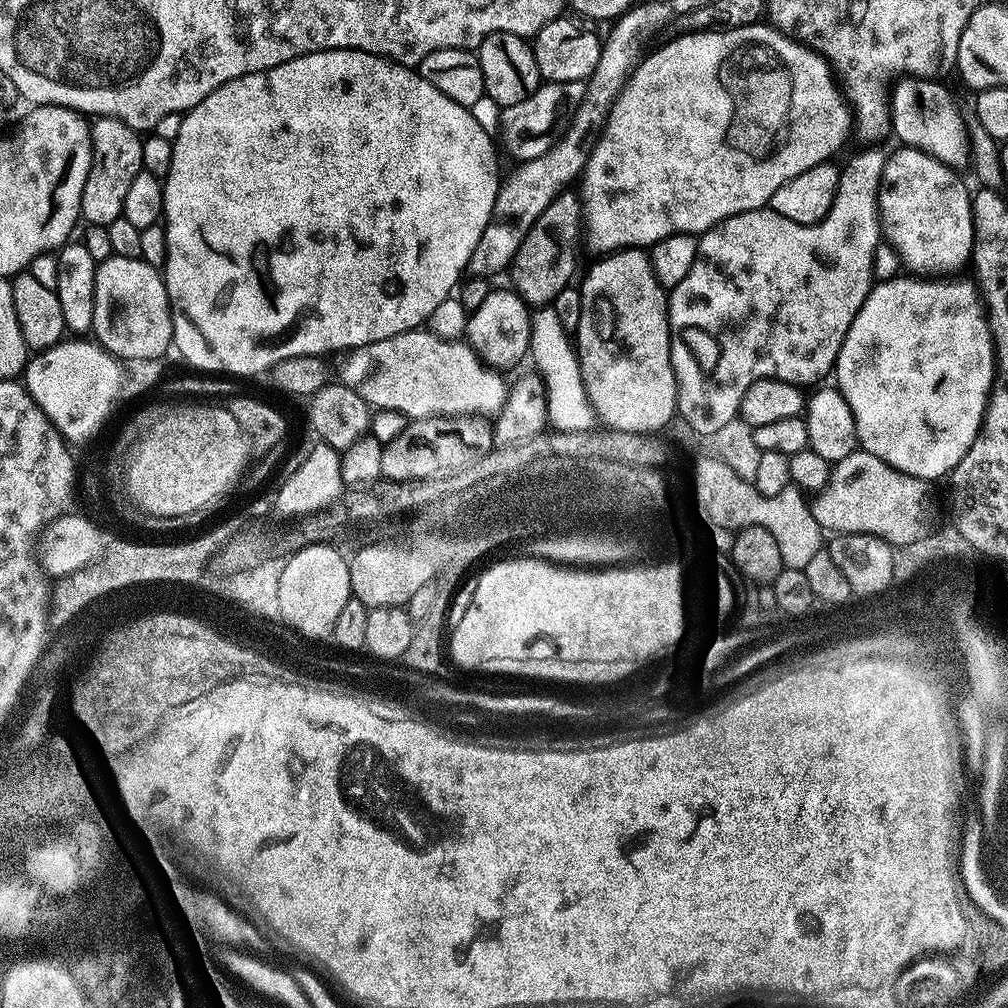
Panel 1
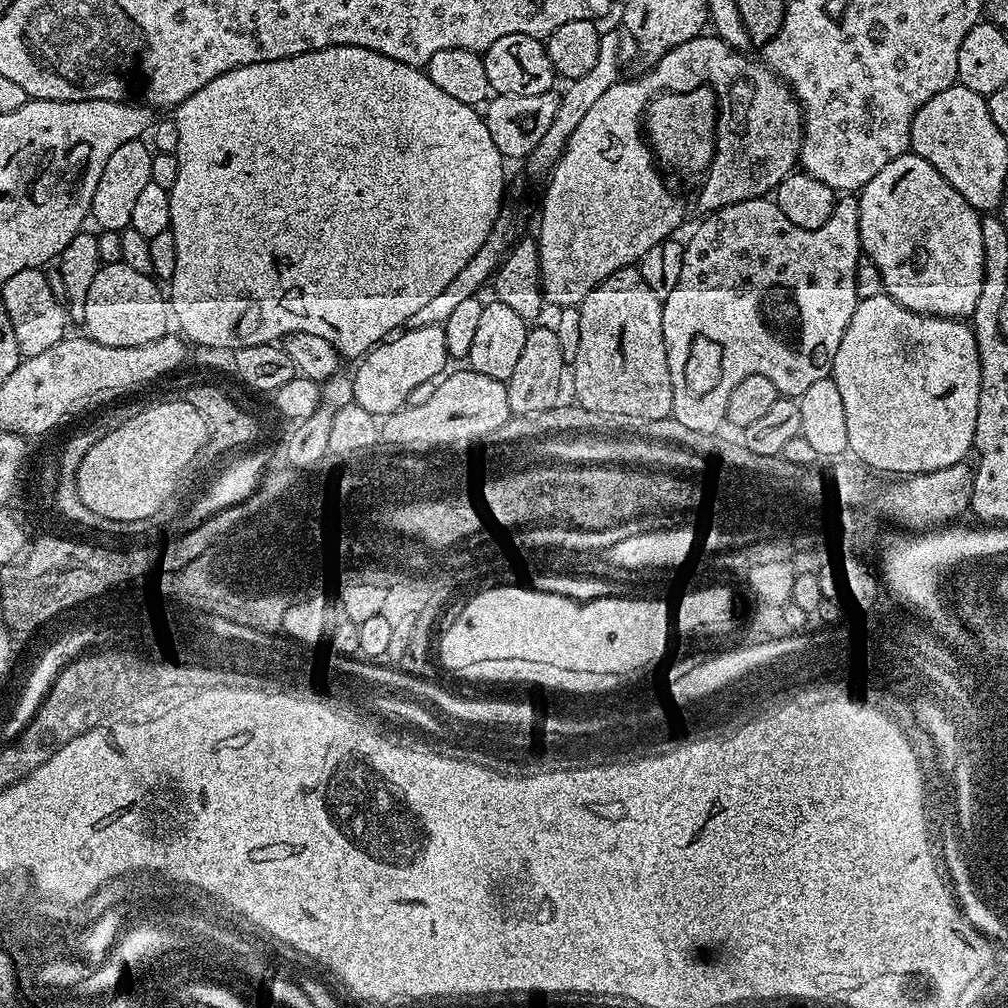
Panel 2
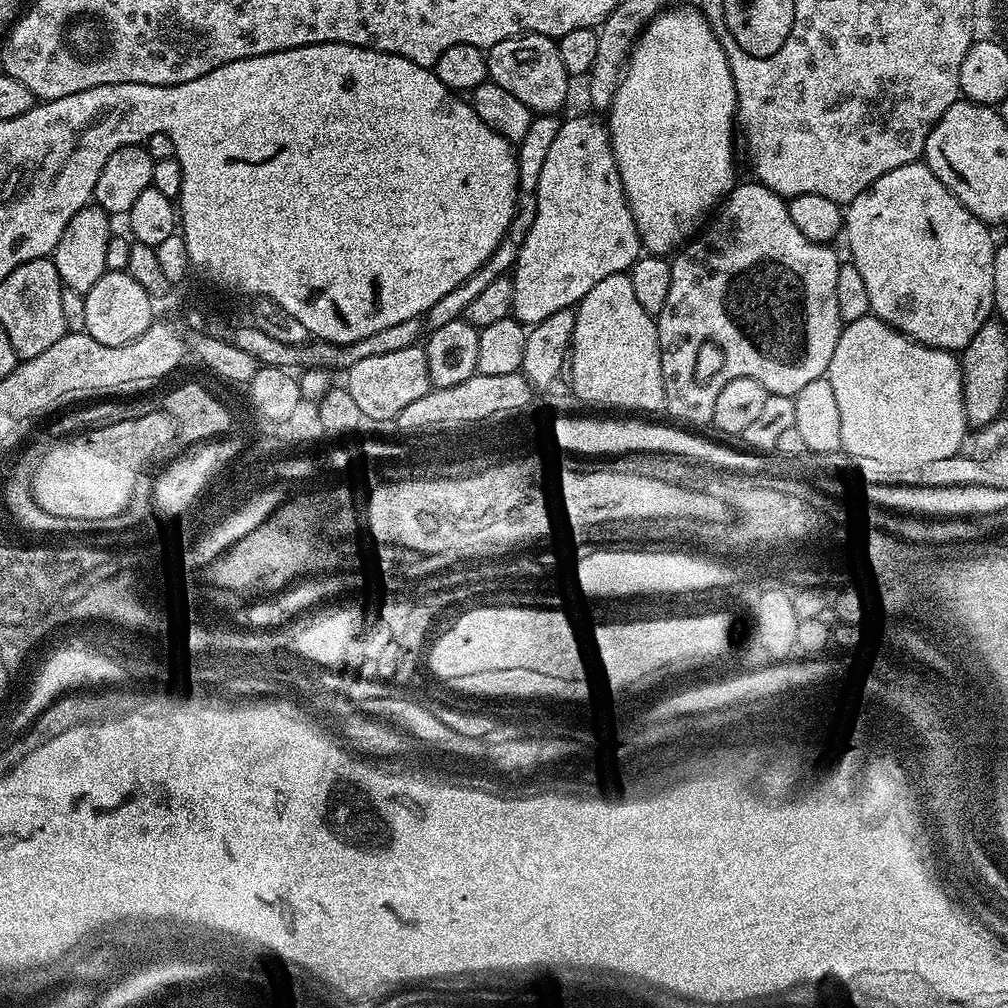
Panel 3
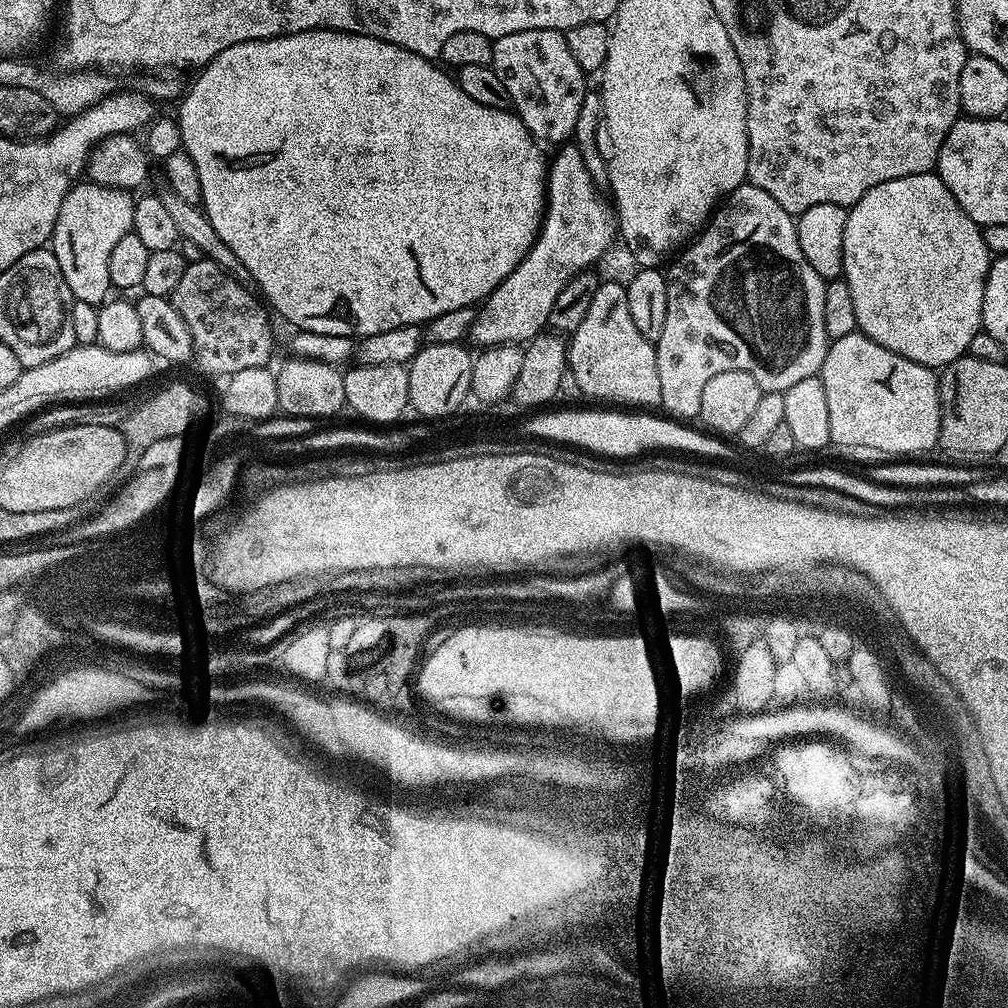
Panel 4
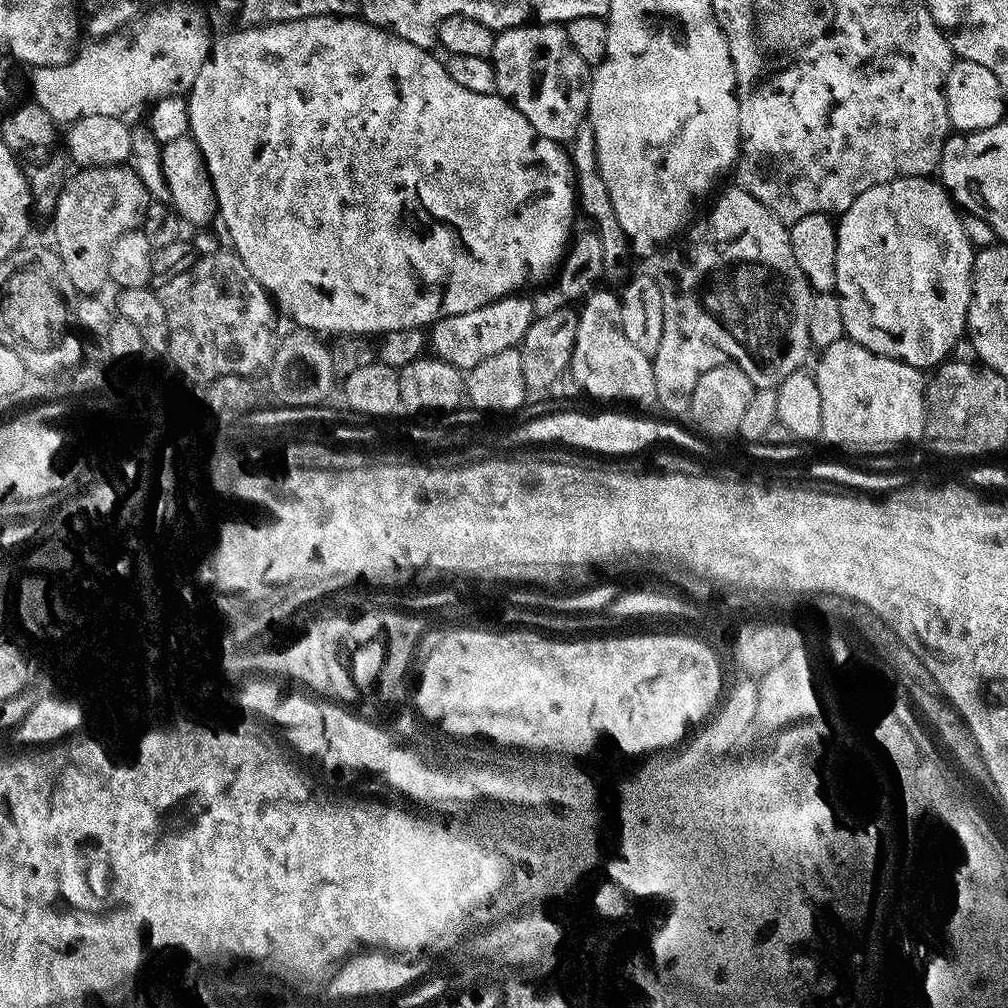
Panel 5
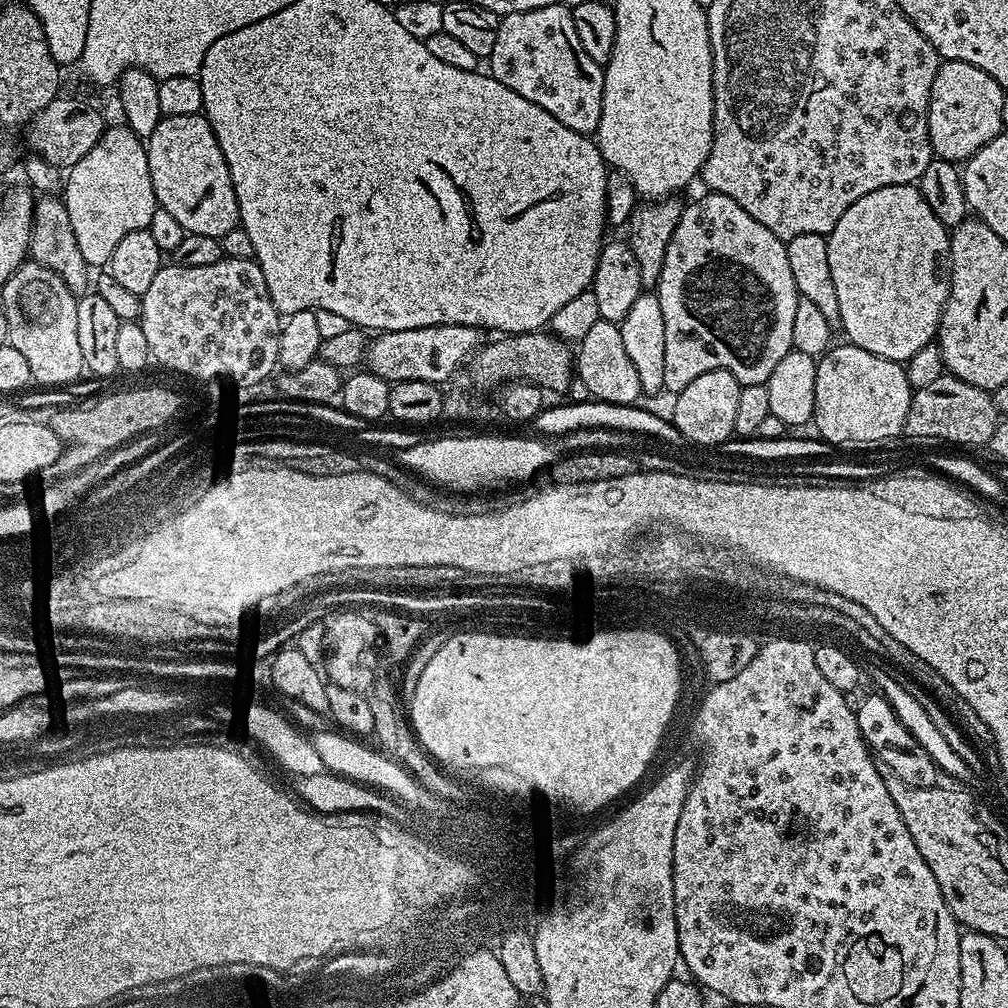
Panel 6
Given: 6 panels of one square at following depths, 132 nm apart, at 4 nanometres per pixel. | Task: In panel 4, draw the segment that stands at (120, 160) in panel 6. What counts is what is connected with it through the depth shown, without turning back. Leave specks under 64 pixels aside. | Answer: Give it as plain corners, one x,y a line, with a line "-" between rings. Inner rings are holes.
91,182
80,183
73,183
58,210
50,247
58,258
62,278
66,278
66,286
72,292
72,299
99,306
109,299
112,288
110,250
114,250
118,238
132,231
134,196
131,191
122,188

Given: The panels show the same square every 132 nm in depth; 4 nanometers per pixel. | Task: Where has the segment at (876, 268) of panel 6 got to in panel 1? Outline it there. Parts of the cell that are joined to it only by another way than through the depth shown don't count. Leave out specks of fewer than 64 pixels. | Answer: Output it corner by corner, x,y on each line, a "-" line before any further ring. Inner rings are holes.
897,147
893,156
884,162
884,173
880,183
880,196
876,204
880,207
880,231
883,239
893,248
901,265
909,273
920,278
948,278
972,258
972,198
970,188
960,181
961,173
948,168
930,154
917,148

